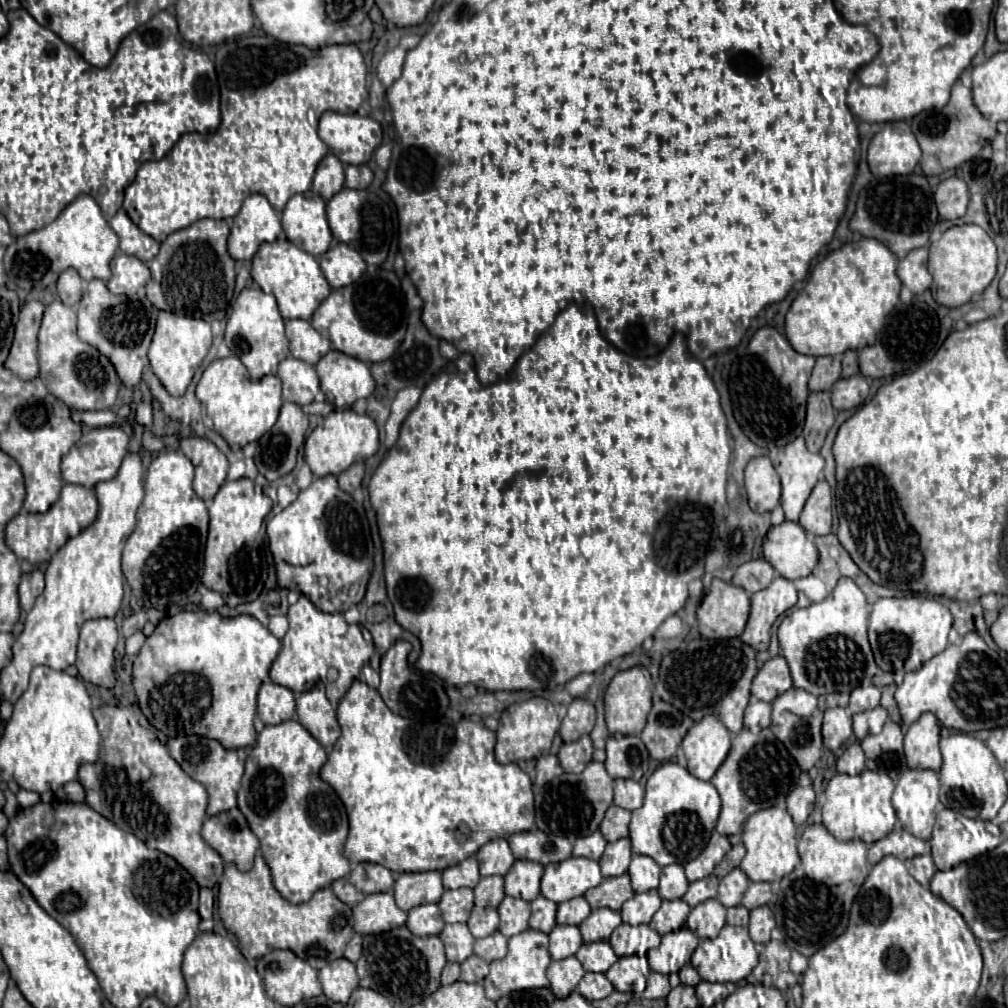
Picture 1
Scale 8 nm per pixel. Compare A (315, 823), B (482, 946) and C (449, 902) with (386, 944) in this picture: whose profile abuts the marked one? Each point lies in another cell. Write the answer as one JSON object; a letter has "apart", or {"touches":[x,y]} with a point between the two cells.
{"A":"apart","B":"apart","C":"apart"}

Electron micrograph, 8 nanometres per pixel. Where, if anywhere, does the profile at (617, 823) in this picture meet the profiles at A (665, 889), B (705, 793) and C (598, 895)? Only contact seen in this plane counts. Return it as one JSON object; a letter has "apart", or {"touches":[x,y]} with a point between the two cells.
{"A":"apart","B":{"touches":[629,824]},"C":"apart"}

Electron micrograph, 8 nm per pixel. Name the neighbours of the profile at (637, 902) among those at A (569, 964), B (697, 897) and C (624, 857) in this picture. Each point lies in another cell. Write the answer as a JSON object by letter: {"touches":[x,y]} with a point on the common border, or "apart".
{"A":"apart","B":"apart","C":"apart"}

